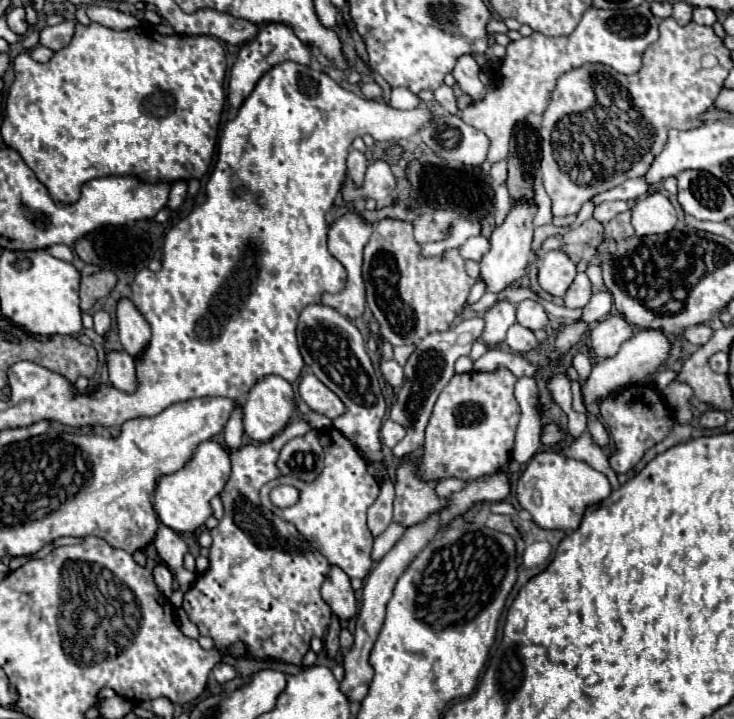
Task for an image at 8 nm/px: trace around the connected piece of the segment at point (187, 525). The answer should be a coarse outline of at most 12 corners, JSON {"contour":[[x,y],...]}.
{"contour":[[201,443],[181,471],[159,479],[157,521],[197,531],[229,475],[227,451]]}

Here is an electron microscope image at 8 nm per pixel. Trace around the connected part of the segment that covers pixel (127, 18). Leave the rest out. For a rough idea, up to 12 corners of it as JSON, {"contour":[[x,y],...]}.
{"contour":[[89,7],[89,19],[109,29],[139,27],[133,15],[111,7]]}

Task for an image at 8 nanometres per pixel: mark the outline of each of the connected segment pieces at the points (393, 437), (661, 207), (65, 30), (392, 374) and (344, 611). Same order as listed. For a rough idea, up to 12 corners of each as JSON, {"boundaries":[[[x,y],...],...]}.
{"boundaries":[[[391,419],[381,425],[381,441],[395,447],[405,437],[405,431]],[[661,193],[637,199],[631,223],[637,235],[669,233],[677,211]],[[63,21],[39,33],[39,45],[59,51],[73,39],[75,23]],[[381,359],[379,367],[391,387],[405,379],[403,367],[393,359]],[[335,565],[321,597],[341,621],[357,615],[349,577]]]}

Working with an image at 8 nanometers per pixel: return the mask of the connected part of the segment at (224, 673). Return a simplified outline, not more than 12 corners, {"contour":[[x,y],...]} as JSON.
{"contour":[[217,663],[213,667],[213,677],[217,683],[227,683],[237,677],[233,665]]}

